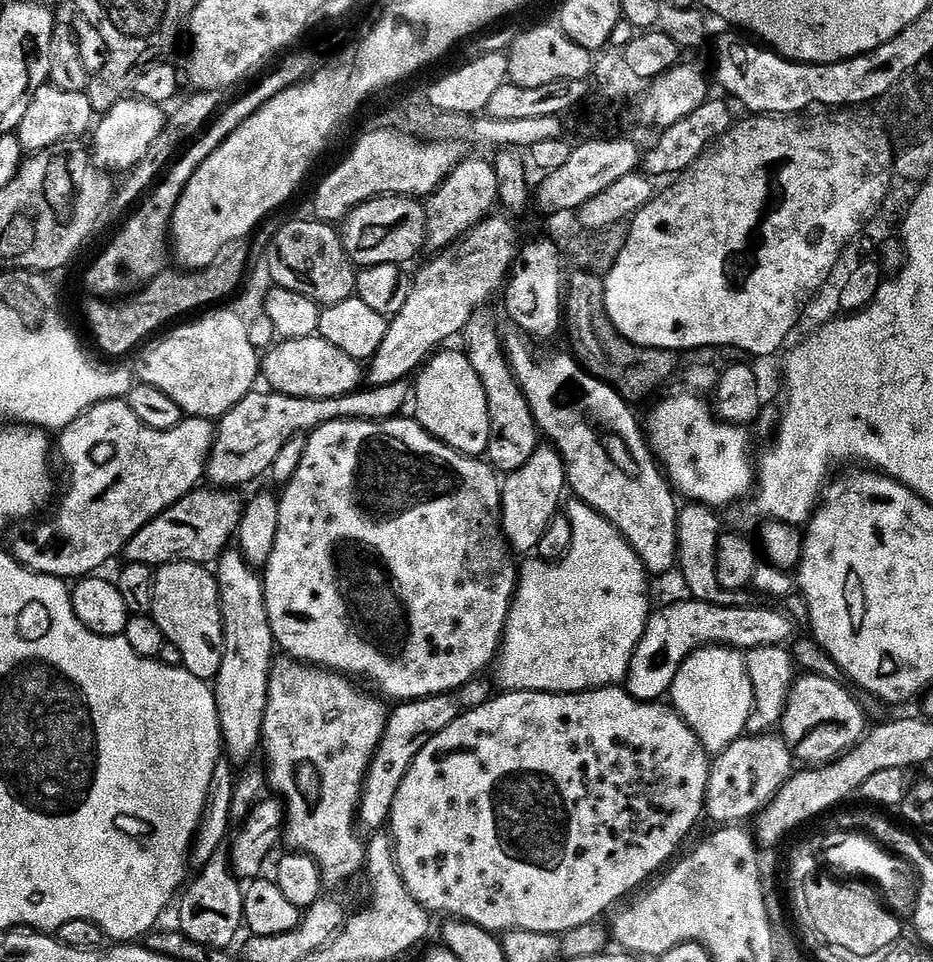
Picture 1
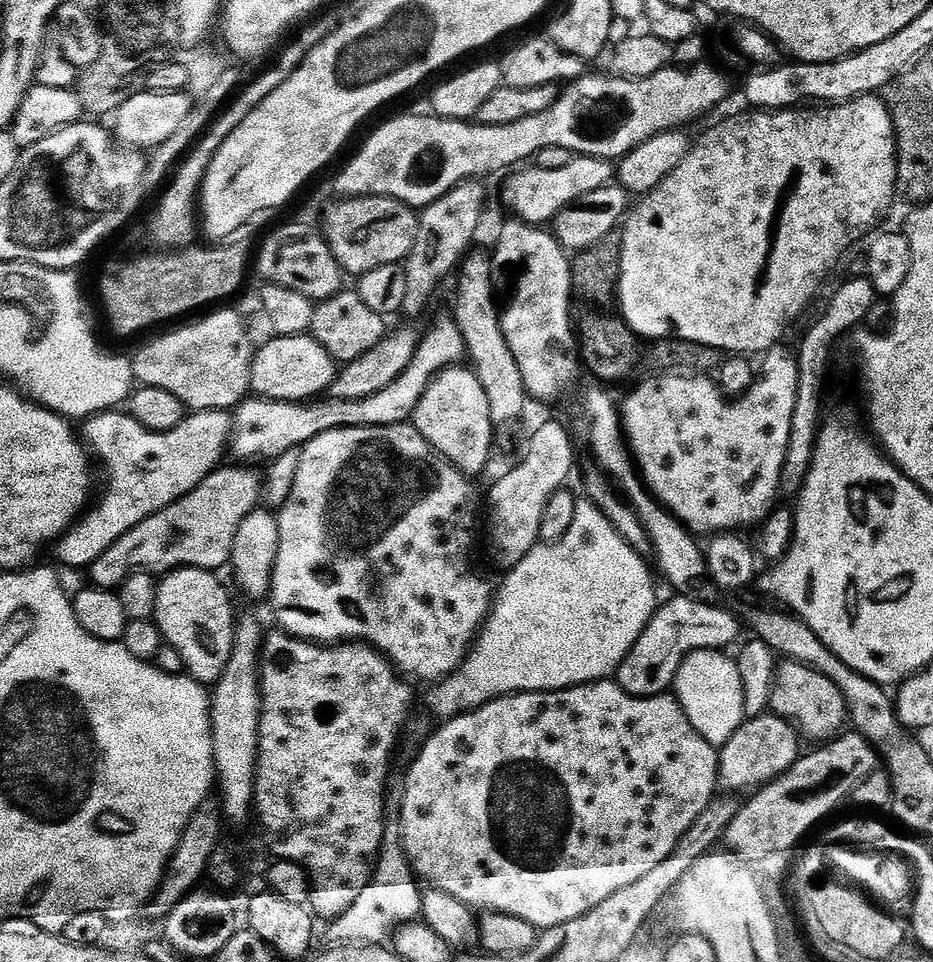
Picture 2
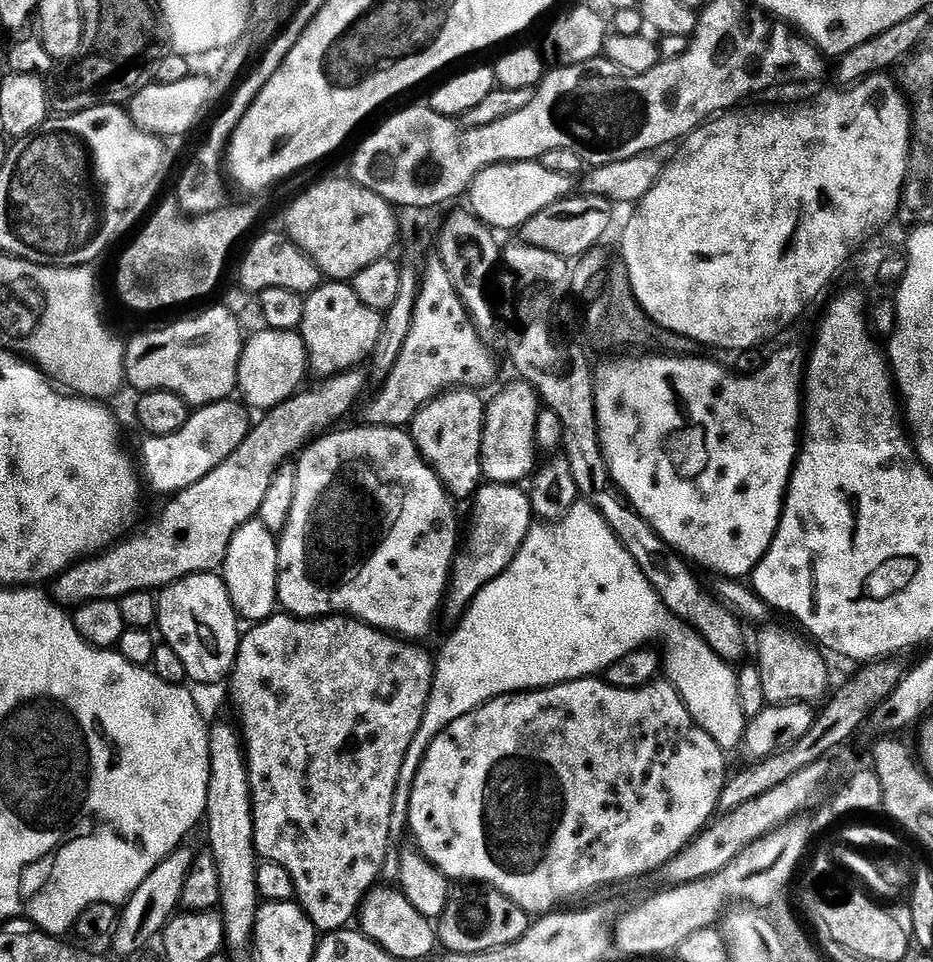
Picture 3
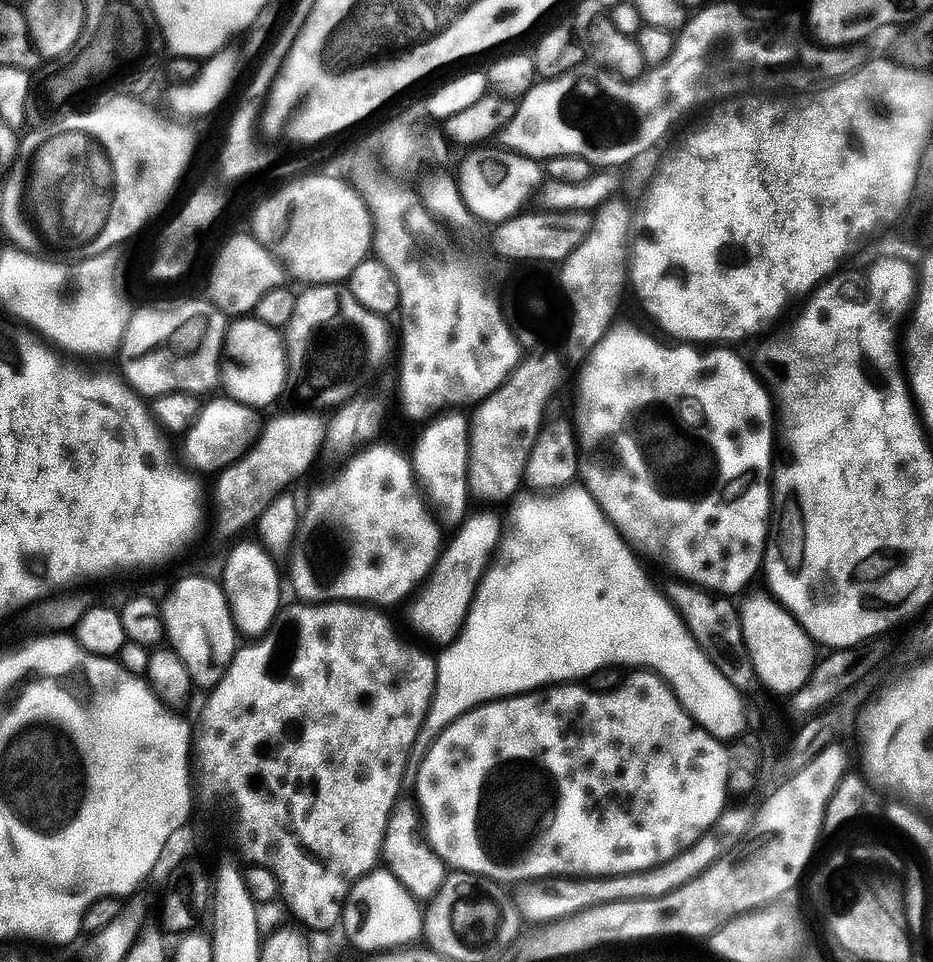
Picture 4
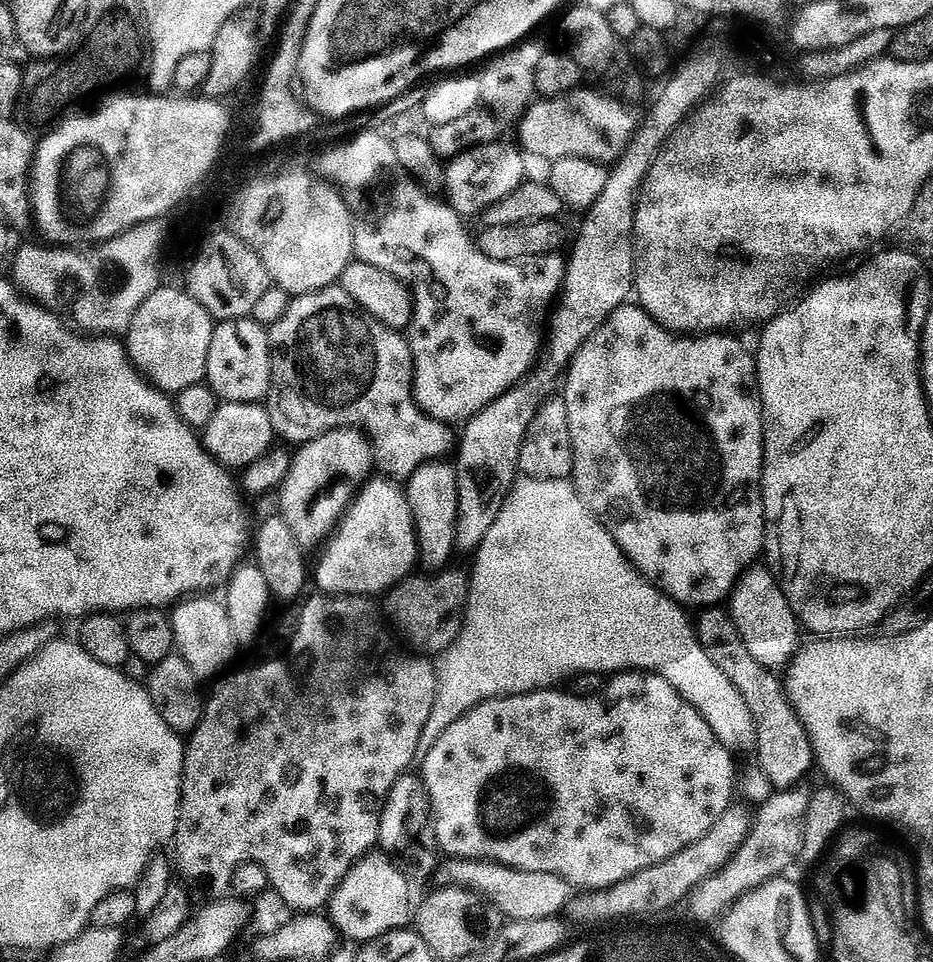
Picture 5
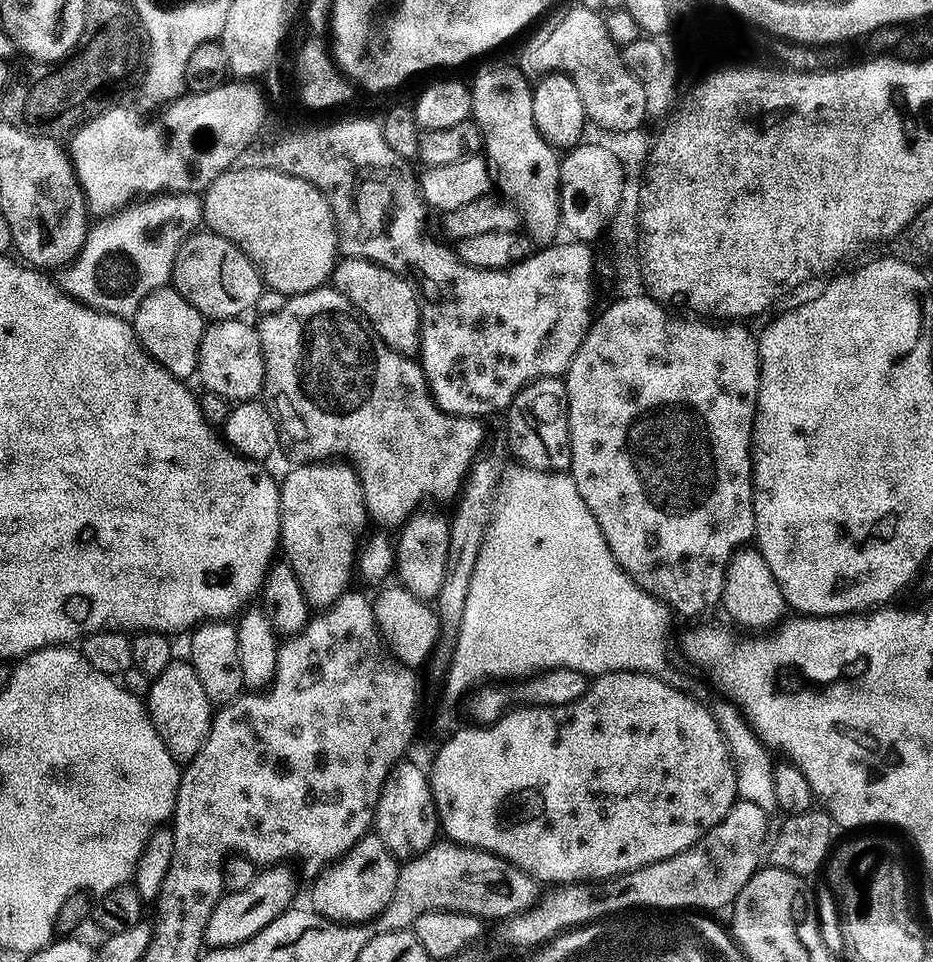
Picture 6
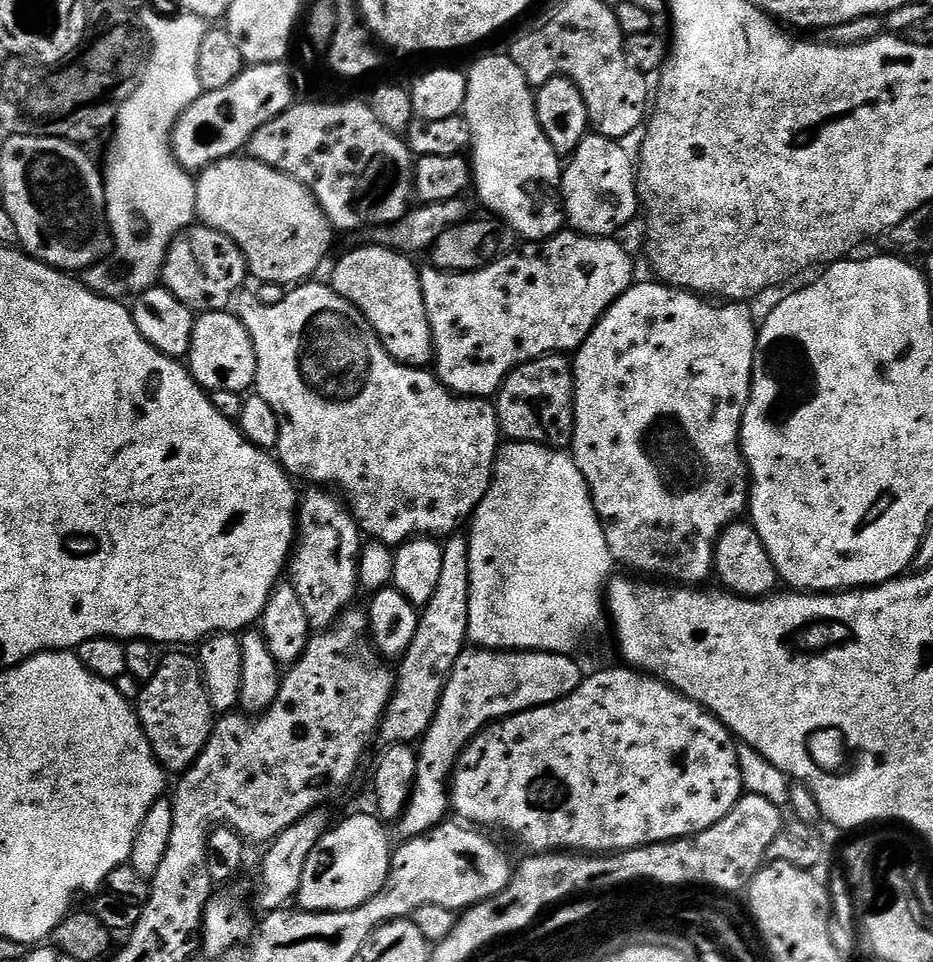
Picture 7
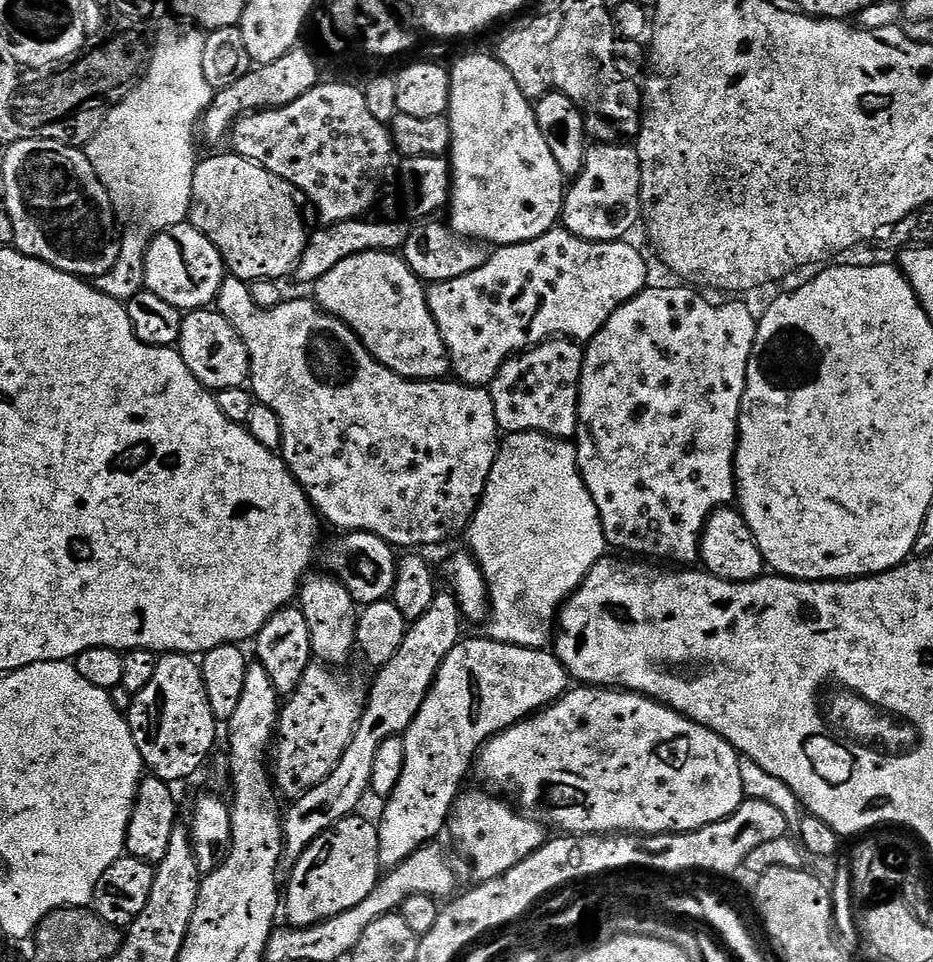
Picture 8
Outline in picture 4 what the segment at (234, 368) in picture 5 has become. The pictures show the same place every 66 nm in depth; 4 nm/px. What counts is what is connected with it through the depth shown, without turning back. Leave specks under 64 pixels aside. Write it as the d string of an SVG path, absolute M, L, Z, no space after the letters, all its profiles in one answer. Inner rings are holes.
M236 318L228 328L228 341L224 343L222 361L222 388L227 399L237 400L257 410L265 410L280 400L288 388L290 365L288 346L284 343L281 329L266 326L255 318Z

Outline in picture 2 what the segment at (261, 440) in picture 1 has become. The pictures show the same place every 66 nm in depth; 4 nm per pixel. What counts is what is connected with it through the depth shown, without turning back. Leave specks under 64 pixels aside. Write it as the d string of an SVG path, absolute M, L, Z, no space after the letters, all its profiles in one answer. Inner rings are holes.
M448 318L421 335L420 345L416 348L410 366L406 366L406 370L402 370L402 374L398 374L398 378L394 378L394 382L390 382L386 390L365 400L324 398L319 402L303 404L291 400L245 399L234 412L231 455L236 455L240 462L248 462L251 456L261 456L264 462L271 462L286 454L286 450L310 444L314 438L318 438L318 434L326 434L330 430L381 428L411 421L412 411L418 406L422 394L436 374L445 368L459 365L465 356L464 338L455 319Z

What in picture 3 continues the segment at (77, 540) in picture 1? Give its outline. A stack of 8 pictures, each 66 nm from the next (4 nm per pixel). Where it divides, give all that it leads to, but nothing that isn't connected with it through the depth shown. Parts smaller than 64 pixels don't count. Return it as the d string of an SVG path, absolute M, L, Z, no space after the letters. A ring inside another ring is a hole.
M229 398L197 407L182 430L169 436L148 436L140 448L140 460L138 456L138 468L147 487L149 484L154 491L167 494L186 490L239 450L250 431L250 412L243 403L234 401Z

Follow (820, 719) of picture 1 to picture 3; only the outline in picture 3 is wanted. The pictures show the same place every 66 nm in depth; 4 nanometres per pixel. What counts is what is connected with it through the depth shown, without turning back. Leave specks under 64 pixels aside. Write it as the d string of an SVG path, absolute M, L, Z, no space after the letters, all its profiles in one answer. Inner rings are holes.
M764 626L759 629L760 637L756 640L756 657L754 657L762 674L762 694L765 701L769 705L790 703L815 705L816 700L823 701L830 692L828 664L824 661L825 653L809 643L803 635L795 636L784 628L770 627Z

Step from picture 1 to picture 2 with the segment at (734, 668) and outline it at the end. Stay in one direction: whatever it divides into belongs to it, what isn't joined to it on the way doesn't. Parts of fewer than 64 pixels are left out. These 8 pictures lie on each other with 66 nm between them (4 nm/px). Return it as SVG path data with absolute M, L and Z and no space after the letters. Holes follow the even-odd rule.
M701 649L688 655L677 672L674 695L686 718L714 746L723 746L745 721L744 683L738 674L735 659L723 651Z

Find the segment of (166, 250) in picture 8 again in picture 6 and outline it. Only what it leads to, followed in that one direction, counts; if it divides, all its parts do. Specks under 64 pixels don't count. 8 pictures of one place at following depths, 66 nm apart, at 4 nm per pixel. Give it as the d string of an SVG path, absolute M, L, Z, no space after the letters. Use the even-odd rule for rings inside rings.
M200 230L184 242L177 256L171 283L175 291L180 292L182 298L186 298L186 302L190 302L190 306L194 306L194 310L201 312L208 322L247 317L247 312L251 313L255 309L258 298L262 298L266 290L264 277L260 275L260 269L256 267L256 263L232 240L222 238L211 230Z

